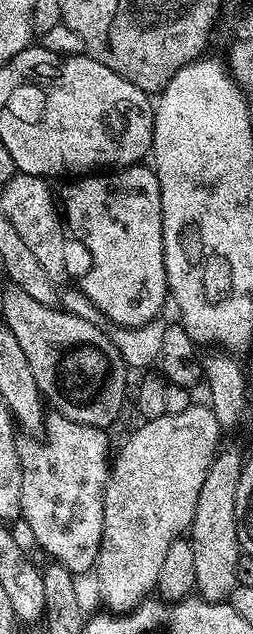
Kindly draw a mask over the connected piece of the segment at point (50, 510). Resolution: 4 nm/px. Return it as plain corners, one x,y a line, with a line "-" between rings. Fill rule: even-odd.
51,413
45,419
45,436
47,435
47,440
44,443
39,440
39,437
23,437
19,441
19,456
21,457
21,467
23,469
23,480
21,481
21,509
23,513
21,517
25,521
29,521
38,550
40,552
42,550
48,551
52,555
50,558
54,562
67,567
76,577
82,577
86,571
88,574
94,568
99,556
99,550
101,549
101,537
103,536
103,494
107,488
107,476
111,473
113,459
113,447
111,451
111,443
107,440
107,434
108,432
104,428
81,425
77,421
69,421
63,415

